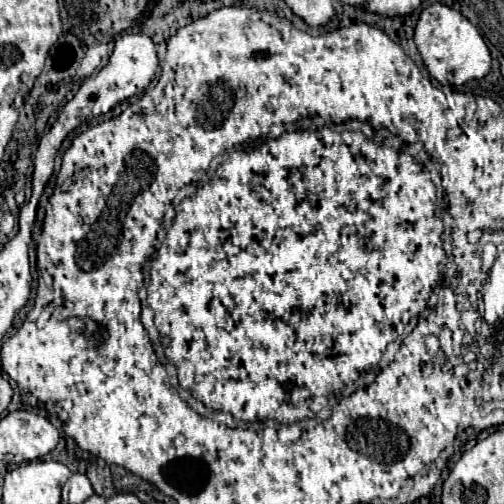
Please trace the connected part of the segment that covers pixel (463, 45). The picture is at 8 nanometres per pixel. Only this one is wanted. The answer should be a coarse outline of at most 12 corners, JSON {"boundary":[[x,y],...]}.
{"boundary":[[431,4],[415,26],[427,72],[441,86],[491,70],[483,36],[461,12]]}

